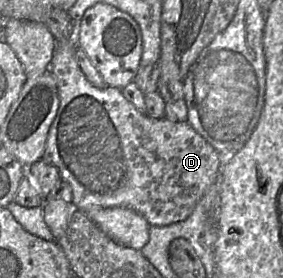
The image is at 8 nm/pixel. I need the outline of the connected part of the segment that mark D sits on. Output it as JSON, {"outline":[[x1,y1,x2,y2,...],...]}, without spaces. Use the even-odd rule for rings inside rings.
{"outline":[[71,39,58,41,49,65,60,105,48,132,42,160,56,166,61,179,70,184,74,209,87,212,91,208,129,208,143,216,149,225,155,226,185,220,209,186,220,182,222,155,187,121,151,118,140,113,123,96,120,88,94,87,75,60,76,47,77,42]]}

